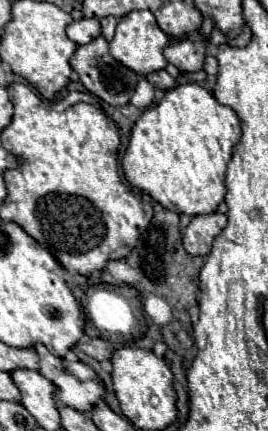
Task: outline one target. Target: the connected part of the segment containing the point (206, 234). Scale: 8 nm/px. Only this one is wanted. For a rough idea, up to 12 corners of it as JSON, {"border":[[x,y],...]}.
{"border":[[223,213],[193,217],[183,231],[185,251],[209,255],[227,225]]}

